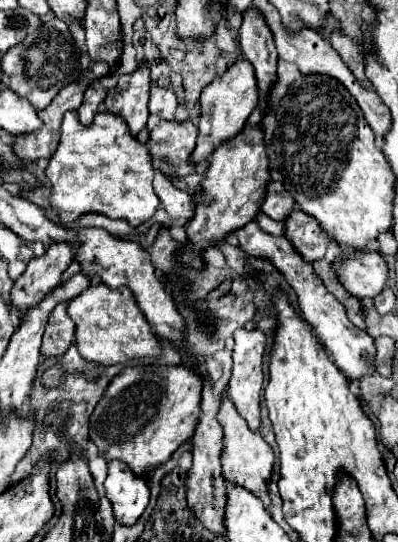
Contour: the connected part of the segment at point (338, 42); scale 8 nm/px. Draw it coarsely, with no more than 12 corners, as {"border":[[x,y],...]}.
{"border":[[341,33],[331,45],[349,65],[351,73],[365,83],[363,51],[351,37]]}

